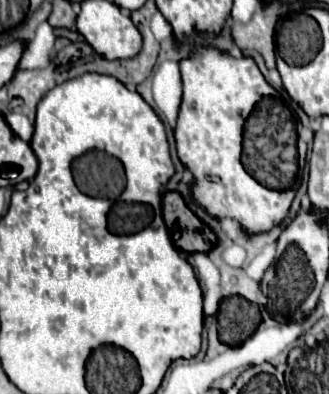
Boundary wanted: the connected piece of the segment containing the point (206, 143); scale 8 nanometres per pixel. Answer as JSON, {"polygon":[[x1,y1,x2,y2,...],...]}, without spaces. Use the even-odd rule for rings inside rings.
{"polygon":[[206,47,196,49,190,59,180,61,180,71,182,71,182,83,184,83,184,97,182,97,182,107,180,107,174,135,176,135,178,157,186,165,186,169,190,169,194,175,194,183,192,183,194,201,200,207,204,207,208,215,214,219,230,217,238,221,242,231,246,231,248,235,266,233,272,227,280,225,282,219,288,215,296,189,294,187,288,187,286,191,268,189,260,185,256,179,252,179,240,163,244,121,248,119,248,115,252,113,252,109,262,97,276,97,276,91,266,83,260,69,250,57,232,59,230,55,220,53,216,49,206,49]]}

